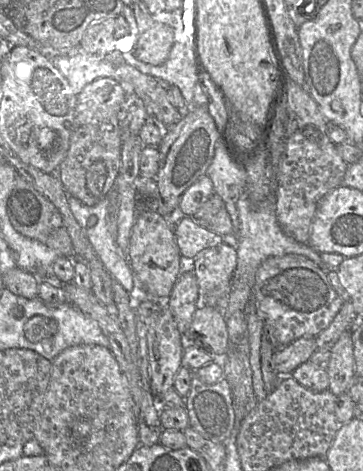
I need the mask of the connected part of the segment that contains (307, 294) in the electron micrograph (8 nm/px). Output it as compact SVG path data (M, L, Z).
M297 254L266 259L257 269L252 296L264 323L265 336L275 349L302 337L316 337L331 324L344 303L331 286L327 272Z

